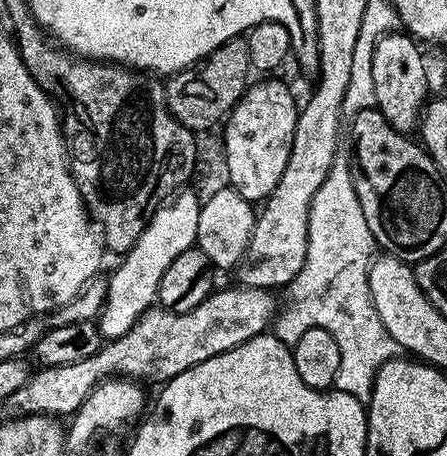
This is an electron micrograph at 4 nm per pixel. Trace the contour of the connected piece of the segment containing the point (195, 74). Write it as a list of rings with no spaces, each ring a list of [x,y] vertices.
[[[236,36],[234,40],[223,42],[211,54],[202,60],[195,61],[191,66],[172,73],[164,81],[167,94],[167,106],[171,114],[183,126],[187,126],[194,134],[202,134],[208,128],[213,128],[222,123],[233,111],[235,105],[241,102],[241,95],[250,87],[251,69],[247,42],[244,36]]]

